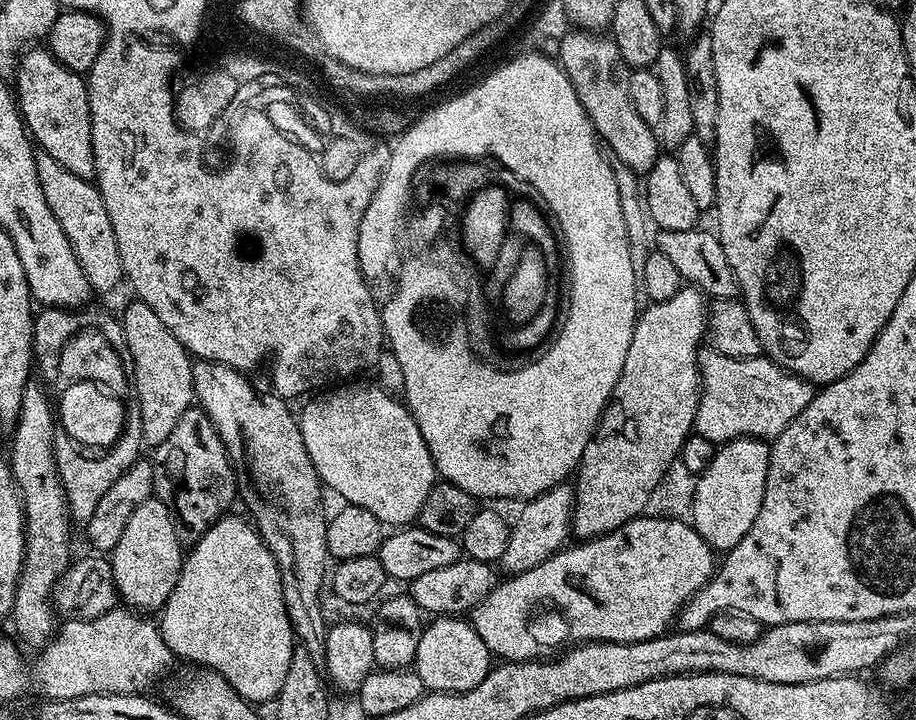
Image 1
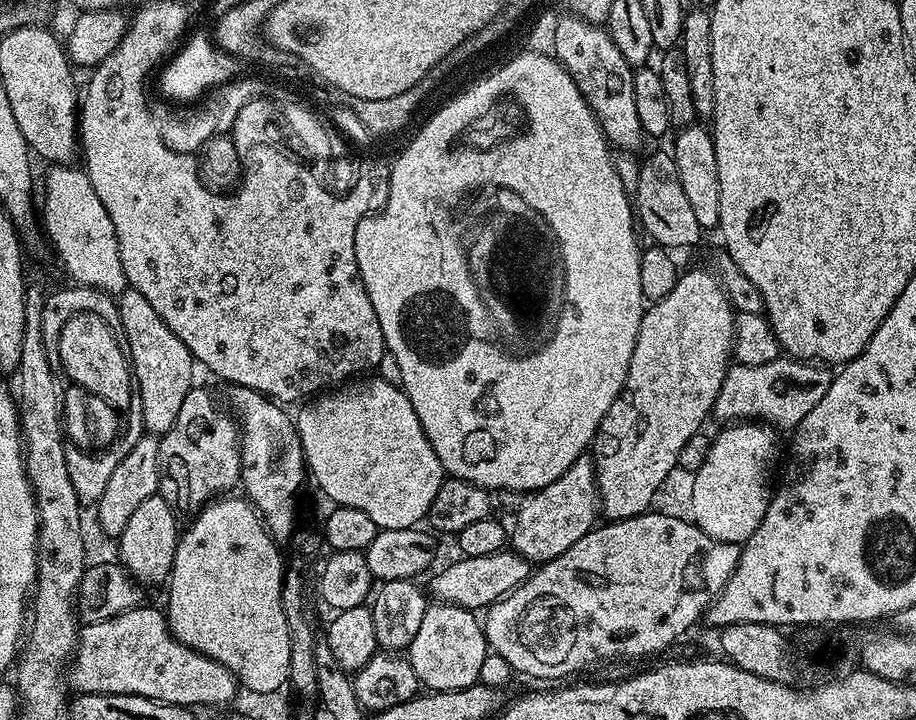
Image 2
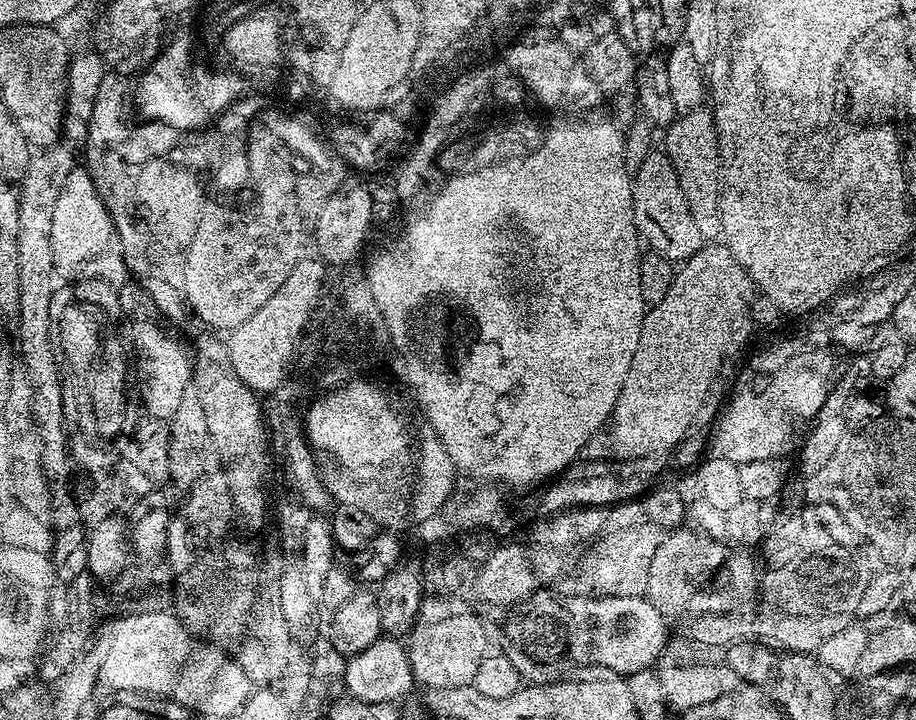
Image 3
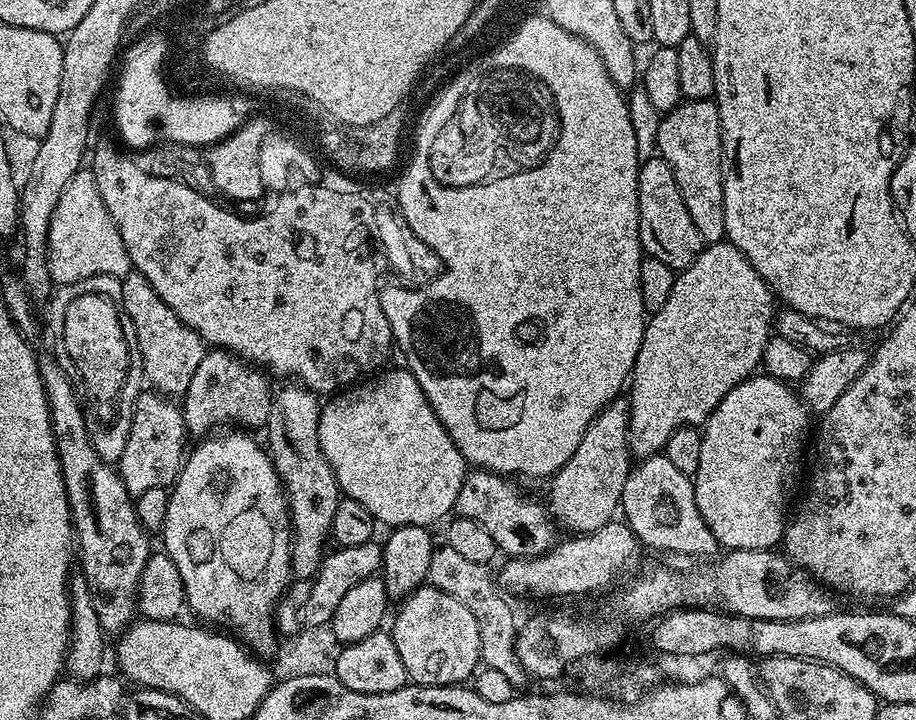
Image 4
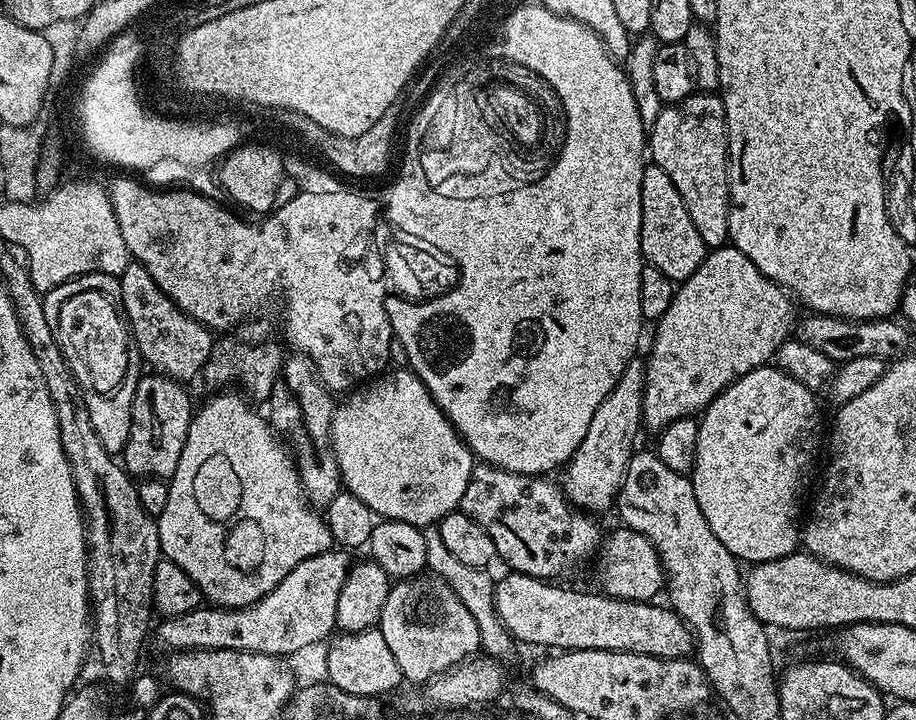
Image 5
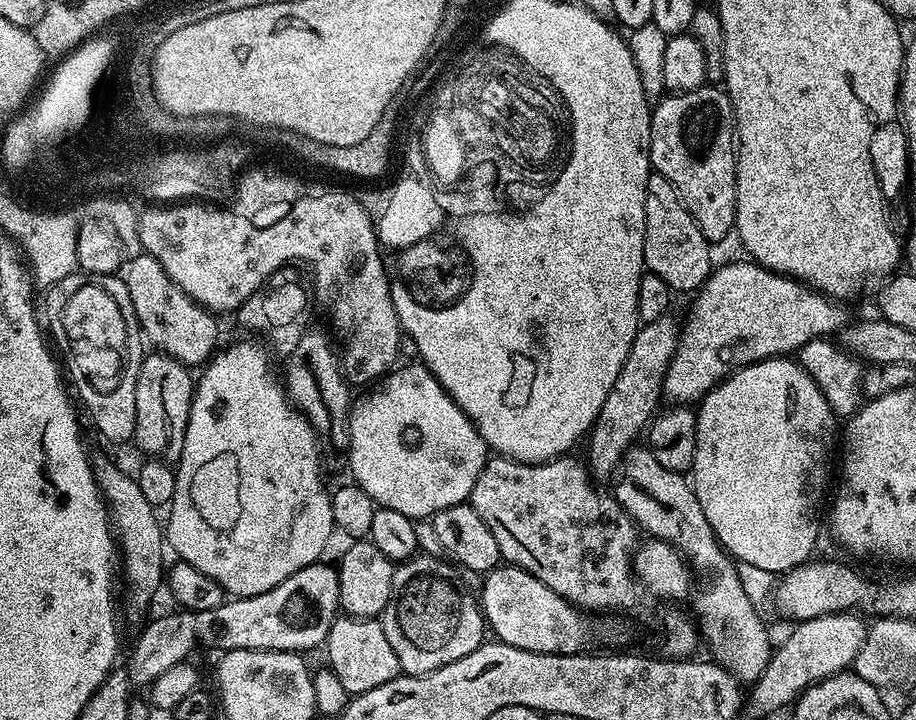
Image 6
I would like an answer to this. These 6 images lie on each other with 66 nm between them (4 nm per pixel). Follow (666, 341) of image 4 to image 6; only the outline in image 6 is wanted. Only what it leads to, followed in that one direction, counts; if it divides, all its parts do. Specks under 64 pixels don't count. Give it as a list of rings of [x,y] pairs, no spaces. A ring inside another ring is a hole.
[[[747,259],[736,260],[733,264],[724,264],[713,267],[711,276],[705,280],[704,285],[695,293],[696,301],[692,304],[692,309],[688,312],[688,317],[682,320],[680,330],[680,338],[676,342],[676,353],[672,355],[670,366],[664,375],[664,391],[663,395],[668,396],[669,401],[675,402],[680,406],[692,406],[704,399],[706,393],[711,392],[716,385],[727,380],[732,373],[744,368],[747,364],[757,364],[760,360],[774,360],[783,357],[785,354],[796,354],[802,346],[806,346],[806,342],[811,340],[819,340],[821,338],[831,337],[833,334],[839,333],[845,324],[849,323],[850,315],[843,303],[833,300],[830,296],[825,296],[823,292],[817,292],[808,287],[806,284],[800,283],[799,280],[793,280],[790,276],[782,276],[779,272],[771,272],[768,268],[762,268],[755,262],[749,262]]]

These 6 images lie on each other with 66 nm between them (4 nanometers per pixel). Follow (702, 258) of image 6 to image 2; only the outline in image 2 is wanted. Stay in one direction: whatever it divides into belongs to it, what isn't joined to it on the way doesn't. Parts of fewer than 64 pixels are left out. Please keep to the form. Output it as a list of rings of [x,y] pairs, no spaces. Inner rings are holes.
[[[671,151],[652,152],[641,159],[638,190],[634,197],[634,216],[639,227],[648,231],[648,236],[652,239],[649,241],[655,242],[661,248],[677,250],[676,248],[688,248],[699,242],[702,229],[686,193],[682,190],[682,182],[678,179],[678,166]]]

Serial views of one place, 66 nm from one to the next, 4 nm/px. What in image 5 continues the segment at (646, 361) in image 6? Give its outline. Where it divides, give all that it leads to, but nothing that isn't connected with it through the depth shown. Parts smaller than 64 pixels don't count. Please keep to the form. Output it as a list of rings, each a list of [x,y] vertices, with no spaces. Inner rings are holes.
[[[634,358],[626,370],[622,370],[622,378],[614,390],[602,398],[602,406],[594,410],[594,418],[590,418],[590,426],[586,426],[586,438],[582,438],[578,450],[566,465],[568,473],[562,479],[564,495],[575,507],[589,514],[604,512],[611,504],[613,507],[617,503],[624,475],[637,447],[636,439],[642,433],[644,423],[644,365],[643,359]]]

